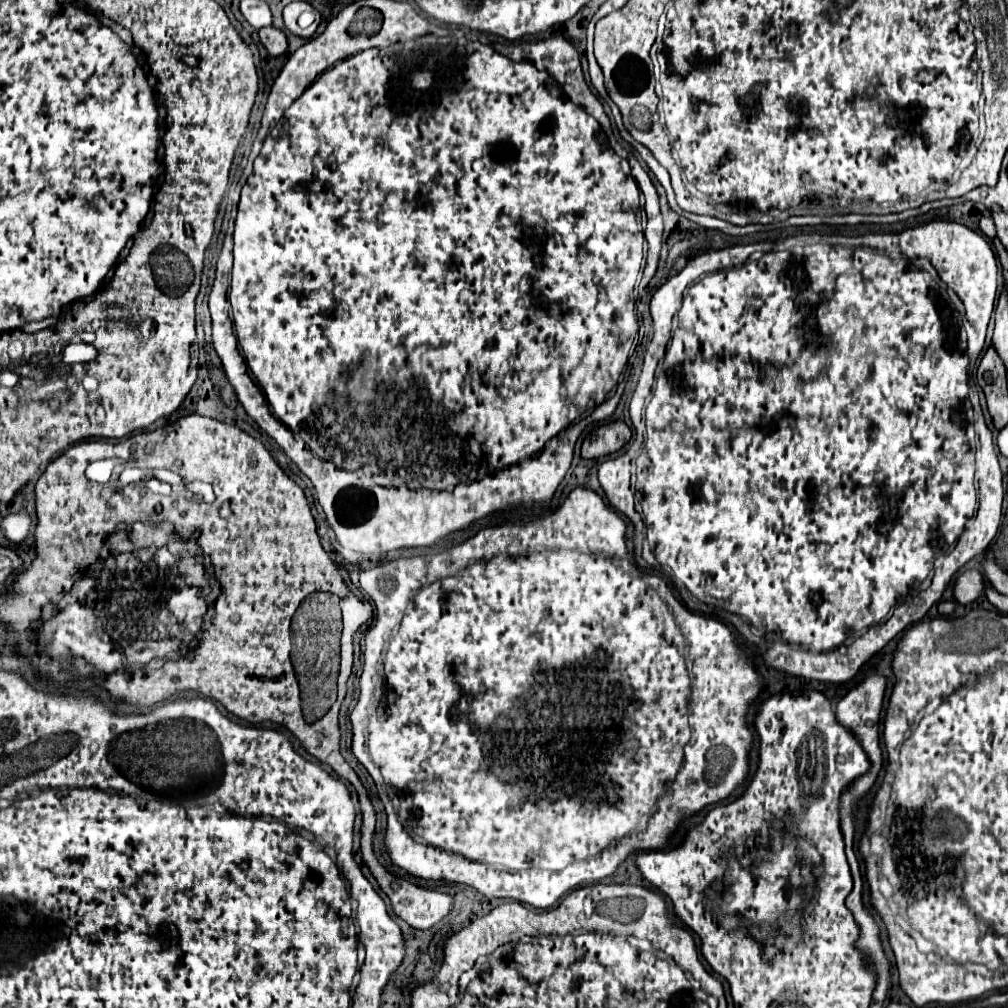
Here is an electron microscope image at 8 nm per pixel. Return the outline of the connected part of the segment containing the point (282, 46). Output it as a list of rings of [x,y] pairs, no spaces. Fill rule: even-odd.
[[[268,26],[268,28],[262,28],[258,32],[258,36],[260,36],[260,42],[264,44],[264,48],[268,50],[270,56],[282,56],[286,52],[286,36],[282,30]]]

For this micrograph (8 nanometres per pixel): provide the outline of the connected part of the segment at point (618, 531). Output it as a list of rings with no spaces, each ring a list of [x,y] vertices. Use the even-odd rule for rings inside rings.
[[[574,488],[574,490],[570,492],[570,496],[566,498],[566,502],[564,502],[552,516],[548,516],[548,518],[544,518],[544,520],[540,520],[540,522],[532,522],[532,524],[504,524],[504,526],[498,526],[498,528],[486,528],[486,530],[480,530],[474,537],[470,538],[470,540],[466,540],[464,544],[460,544],[460,546],[456,546],[456,548],[452,548],[452,550],[448,550],[448,552],[440,552],[433,556],[418,555],[412,556],[412,558],[398,558],[398,560],[386,562],[386,564],[382,564],[382,566],[376,566],[376,568],[364,572],[364,592],[373,600],[376,614],[375,620],[372,622],[372,626],[370,626],[366,638],[364,638],[364,640],[366,640],[366,650],[364,650],[364,672],[362,672],[362,676],[360,676],[360,700],[358,700],[356,708],[354,708],[352,714],[350,714],[352,726],[354,726],[352,752],[356,754],[356,758],[366,766],[366,770],[368,770],[370,776],[374,778],[380,798],[384,798],[386,802],[392,800],[390,804],[394,804],[392,808],[386,808],[386,812],[388,812],[386,848],[388,848],[388,854],[390,854],[390,858],[392,858],[394,864],[398,864],[398,866],[404,868],[406,872],[410,872],[410,874],[414,874],[414,876],[420,876],[420,878],[432,878],[432,880],[446,878],[446,880],[452,880],[452,882],[468,884],[468,886],[476,888],[478,892],[482,892],[486,898],[510,898],[510,900],[516,900],[516,902],[522,902],[522,904],[530,904],[530,906],[534,906],[534,908],[548,910],[548,908],[552,908],[562,896],[566,896],[572,888],[578,888],[580,884],[599,882],[602,878],[608,877],[608,874],[613,874],[616,868],[624,862],[624,858],[626,858],[630,852],[662,848],[662,846],[666,844],[668,836],[674,832],[676,824],[678,824],[682,818],[700,812],[700,810],[702,810],[704,806],[708,806],[708,804],[716,804],[716,802],[728,798],[730,792],[732,792],[740,782],[744,782],[744,778],[746,778],[746,774],[748,774],[748,750],[750,750],[750,746],[752,746],[752,732],[746,728],[744,714],[746,714],[748,702],[752,702],[752,700],[758,696],[758,692],[760,692],[760,678],[758,678],[754,666],[750,664],[750,656],[742,650],[742,646],[740,646],[738,640],[732,636],[732,632],[730,632],[730,628],[728,628],[726,624],[722,624],[722,622],[718,622],[718,620],[714,620],[714,618],[700,616],[700,614],[694,614],[694,612],[686,610],[684,604],[672,594],[672,590],[668,588],[668,584],[666,584],[662,578],[656,575],[642,574],[638,570],[639,568],[632,557],[626,552],[624,534],[626,534],[626,524],[624,524],[624,520],[622,520],[612,508],[608,508],[608,504],[606,504],[596,492],[592,492],[592,490],[588,490],[588,488]],[[684,746],[686,746],[686,760],[684,760],[684,770],[680,770],[682,758],[684,758]],[[646,816],[650,816],[650,820],[646,822],[646,826],[642,826],[642,830],[638,830],[642,818],[646,818]],[[460,856],[464,856],[464,858],[470,860],[470,862],[480,862],[480,864],[488,864],[488,866],[474,866],[474,864],[466,866],[466,864],[462,862]]]

